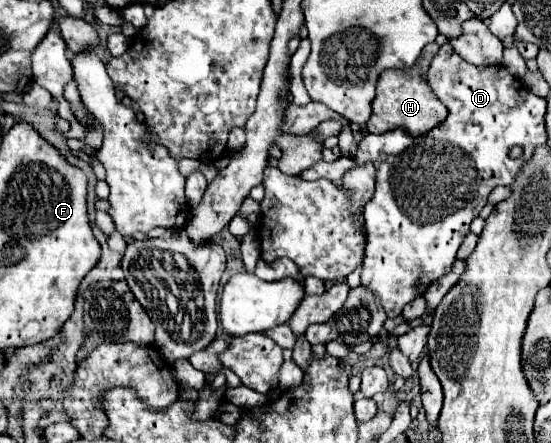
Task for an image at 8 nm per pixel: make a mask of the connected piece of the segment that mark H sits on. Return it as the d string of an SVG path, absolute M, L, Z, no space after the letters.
M436 42L426 45L419 57L419 63L409 73L389 69L379 77L377 97L373 99L373 113L367 121L369 133L385 133L385 131L393 131L393 129L403 129L407 135L419 137L419 135L425 135L427 131L431 131L433 127L437 127L447 117L447 107L443 107L443 103L435 97L431 87L421 77L421 73L428 71L439 48L440 46Z

